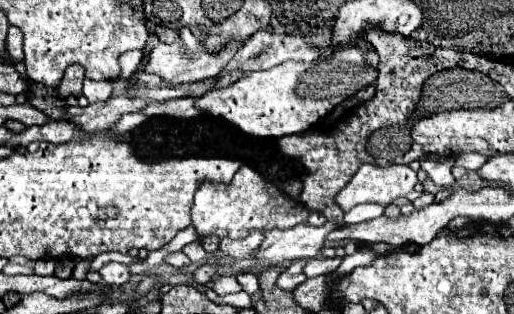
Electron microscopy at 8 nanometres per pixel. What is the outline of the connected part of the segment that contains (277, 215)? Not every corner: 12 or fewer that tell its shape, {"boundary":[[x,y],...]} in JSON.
{"boundary":[[242,167],[230,185],[202,183],[200,237],[306,223],[310,209]]}

